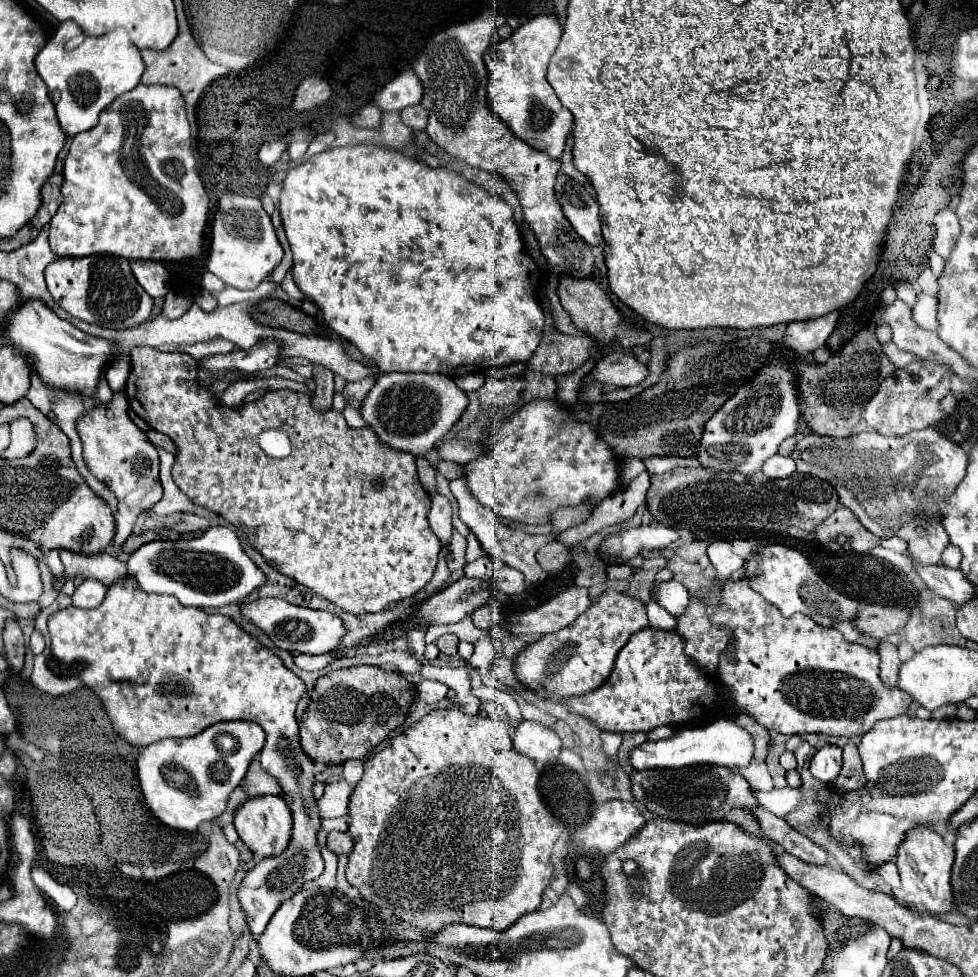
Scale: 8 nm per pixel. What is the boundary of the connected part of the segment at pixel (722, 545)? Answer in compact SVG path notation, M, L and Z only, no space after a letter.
M713 541L707 547L707 555L711 559L711 565L717 573L717 583L727 583L731 579L731 573L737 571L743 563L743 559L733 551L733 545L729 541Z

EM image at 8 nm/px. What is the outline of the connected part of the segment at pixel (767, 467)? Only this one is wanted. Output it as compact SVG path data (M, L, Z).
M773 455L763 465L763 473L769 479L783 479L783 477L789 477L793 471L795 471L795 461L791 457Z

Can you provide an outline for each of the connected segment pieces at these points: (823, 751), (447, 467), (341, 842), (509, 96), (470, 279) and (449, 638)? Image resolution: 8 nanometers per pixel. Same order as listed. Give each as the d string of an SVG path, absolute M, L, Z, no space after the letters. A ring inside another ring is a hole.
M825 745L813 757L809 771L823 783L833 783L841 771L841 747Z
M441 461L437 465L437 469L447 477L447 479L457 479L457 477L463 477L463 465L459 463L453 463L453 461Z
M331 831L327 835L327 847L335 853L335 855L349 855L351 849L353 849L353 837L347 835L347 833L341 833L341 831Z
M539 15L521 25L511 37L493 45L484 63L489 67L489 103L503 123L521 141L533 149L541 149L549 157L559 157L565 147L565 137L573 129L573 115L561 105L553 87L547 83L545 73L559 39L561 25L553 15Z
M373 145L335 147L317 153L299 165L291 167L285 175L279 197L281 221L293 251L293 279L309 301L315 301L323 313L325 323L345 341L353 343L363 357L379 367L383 373L391 371L415 371L415 373L441 373L460 377L470 373L484 372L490 367L511 365L517 361L529 361L539 347L543 335L543 309L539 305L537 287L541 271L529 257L519 229L513 221L513 209L499 197L489 195L475 183L459 177L447 169L431 169L417 159L409 159L397 151L389 151Z
M443 635L443 637L439 637L435 643L437 643L437 647L441 649L441 653L445 653L445 655L455 655L455 653L457 653L457 643L459 643L459 639L457 639L457 635Z

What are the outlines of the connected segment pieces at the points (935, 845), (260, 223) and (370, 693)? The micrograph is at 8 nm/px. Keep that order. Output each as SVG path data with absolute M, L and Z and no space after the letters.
M931 827L911 829L897 851L901 885L893 889L895 899L907 907L923 905L923 909L931 915L943 915L953 911L953 887L949 883L953 859L955 859L955 849L945 845L943 837L937 835L937 831L933 831Z
M225 191L219 199L219 209L213 215L211 243L205 259L205 269L235 289L255 289L283 259L283 249L277 241L269 215L259 197L235 195Z
M359 665L329 671L317 679L311 703L299 721L299 737L305 755L315 763L341 765L349 759L365 759L409 715L417 689L397 671Z

